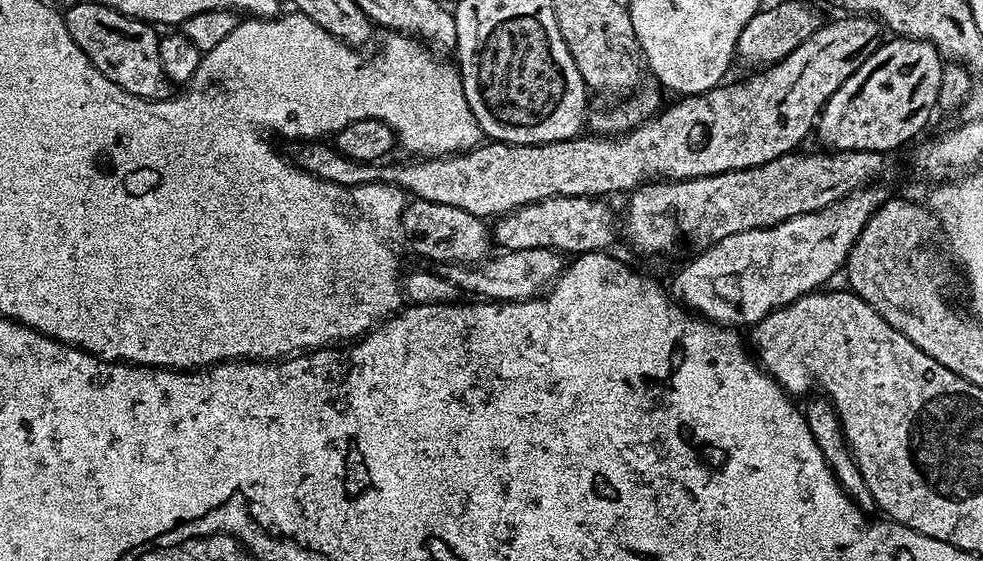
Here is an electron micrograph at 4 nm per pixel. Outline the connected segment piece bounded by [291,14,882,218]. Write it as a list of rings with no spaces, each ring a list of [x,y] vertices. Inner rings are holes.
[[[844,14],[841,17],[841,20],[832,20],[829,24],[828,21],[821,23],[820,28],[814,30],[814,34],[810,34],[802,46],[798,46],[798,50],[786,54],[786,58],[776,64],[753,71],[756,73],[748,81],[740,80],[737,84],[724,82],[708,92],[677,99],[677,104],[649,115],[623,134],[581,134],[574,140],[549,144],[481,142],[466,152],[412,158],[409,164],[354,161],[338,152],[331,143],[319,139],[301,140],[291,145],[292,160],[296,163],[293,165],[299,171],[317,176],[319,180],[325,180],[340,190],[353,190],[361,184],[388,183],[400,188],[409,197],[458,206],[458,210],[466,210],[481,218],[499,218],[505,212],[555,196],[608,198],[611,192],[628,194],[649,182],[693,180],[699,176],[757,168],[766,162],[774,162],[780,156],[795,153],[799,149],[796,147],[807,138],[808,131],[817,127],[819,114],[834,90],[838,90],[838,86],[842,86],[842,82],[846,82],[846,78],[850,78],[881,45],[882,25],[879,20],[868,14]]]

